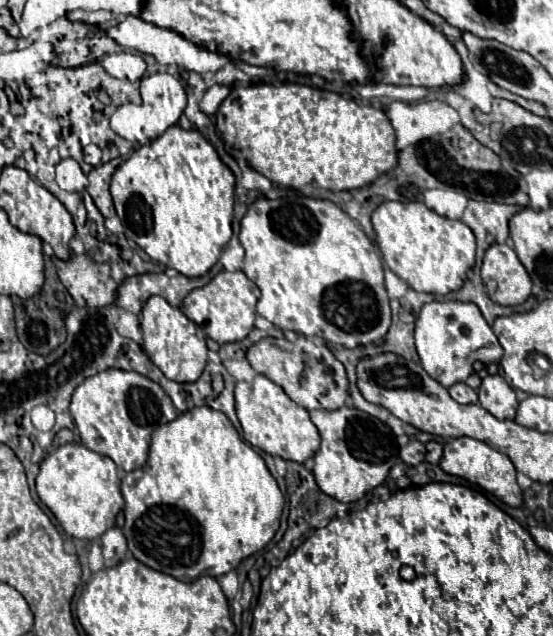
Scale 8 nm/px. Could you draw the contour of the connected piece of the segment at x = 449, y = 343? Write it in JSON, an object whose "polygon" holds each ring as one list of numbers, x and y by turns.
{"polygon":[[449,300,423,304,415,320,415,346,425,372,445,388,467,380,473,372,473,362,479,360,479,352,487,352,487,364,499,364,503,358,503,346,473,302]]}

